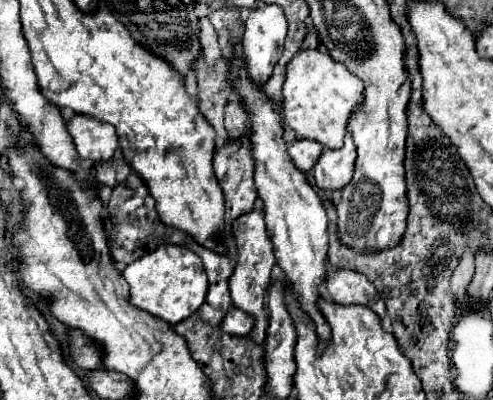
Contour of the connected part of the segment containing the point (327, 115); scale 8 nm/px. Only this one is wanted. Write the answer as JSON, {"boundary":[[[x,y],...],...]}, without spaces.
{"boundary":[[[301,50],[291,64],[287,64],[283,98],[283,122],[297,134],[297,138],[307,138],[295,140],[289,148],[289,156],[299,172],[309,172],[323,154],[323,146],[333,150],[343,146],[349,116],[363,104],[363,82],[329,54],[319,50]]]}

